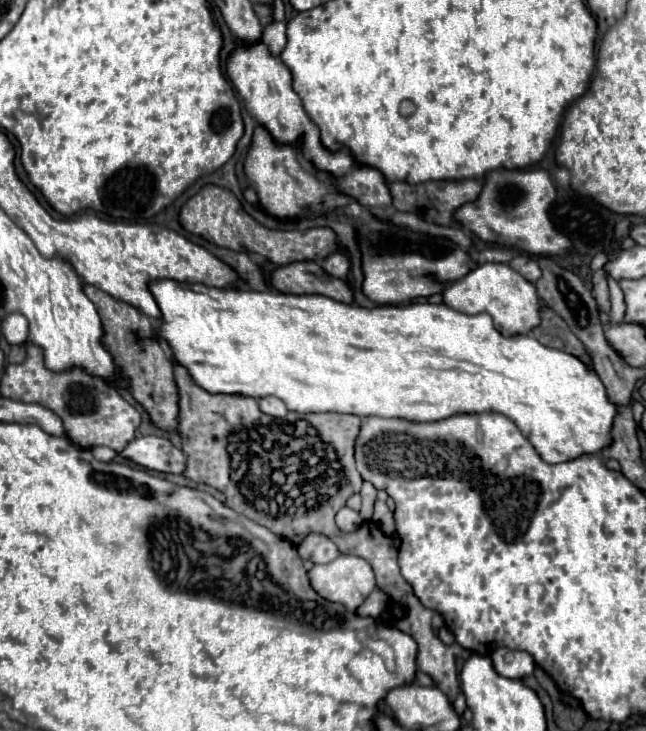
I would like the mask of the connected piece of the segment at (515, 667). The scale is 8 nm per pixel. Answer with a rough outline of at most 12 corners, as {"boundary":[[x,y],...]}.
{"boundary":[[498,648],[492,664],[498,674],[522,680],[534,672],[524,650]]}

